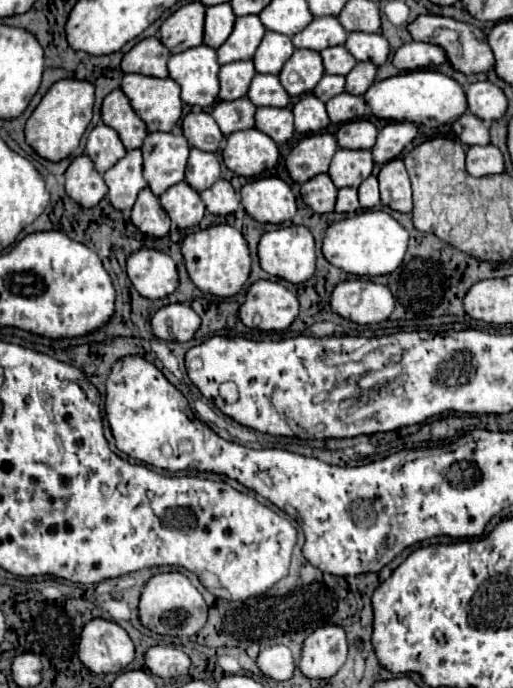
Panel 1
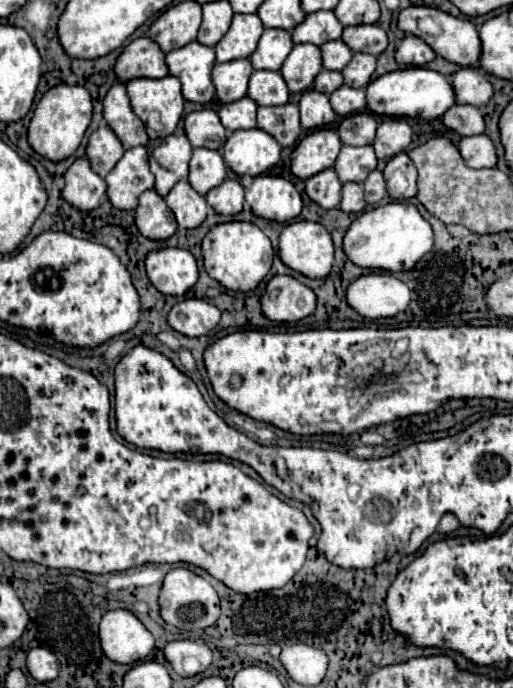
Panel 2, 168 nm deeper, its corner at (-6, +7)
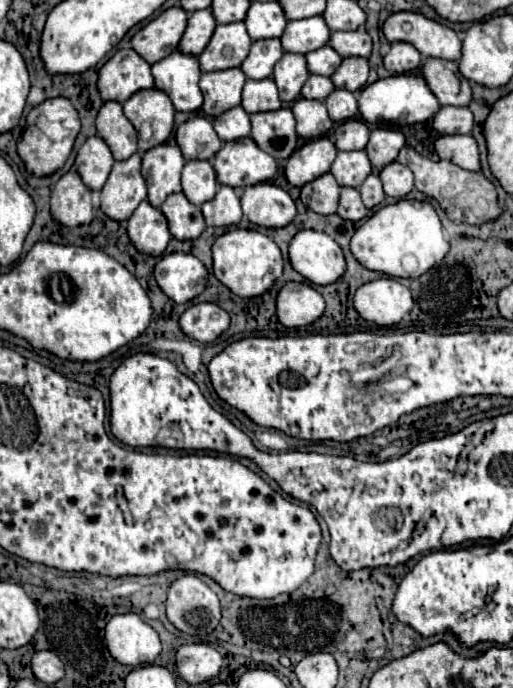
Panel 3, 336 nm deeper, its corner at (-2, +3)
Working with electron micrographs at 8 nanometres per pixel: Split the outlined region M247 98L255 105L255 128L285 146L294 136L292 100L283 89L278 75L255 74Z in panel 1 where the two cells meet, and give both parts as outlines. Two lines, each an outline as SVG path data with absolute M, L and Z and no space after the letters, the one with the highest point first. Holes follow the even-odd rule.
M255 74L246 97L256 108L284 108L289 107L292 103L290 95L283 89L278 75Z
M291 106L256 108L255 128L269 135L278 145L285 146L296 133Z

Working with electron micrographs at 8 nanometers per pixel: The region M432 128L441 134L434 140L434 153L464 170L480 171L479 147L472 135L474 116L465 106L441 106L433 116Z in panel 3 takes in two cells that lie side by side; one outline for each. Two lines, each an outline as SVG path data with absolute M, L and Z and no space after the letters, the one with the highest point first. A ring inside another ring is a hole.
M441 106L433 116L432 128L441 135L472 135L474 116L465 106Z
M441 135L434 140L434 153L464 170L480 171L479 147L473 135Z

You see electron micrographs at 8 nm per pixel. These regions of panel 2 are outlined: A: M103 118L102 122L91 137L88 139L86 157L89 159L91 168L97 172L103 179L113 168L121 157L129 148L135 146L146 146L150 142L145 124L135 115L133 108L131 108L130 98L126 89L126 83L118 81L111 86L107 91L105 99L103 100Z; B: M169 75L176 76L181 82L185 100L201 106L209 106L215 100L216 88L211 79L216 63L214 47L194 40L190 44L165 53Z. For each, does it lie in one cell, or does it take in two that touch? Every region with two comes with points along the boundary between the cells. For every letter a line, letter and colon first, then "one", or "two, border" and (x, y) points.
A: two, border (105, 121), (122, 143), (125, 151)
B: one

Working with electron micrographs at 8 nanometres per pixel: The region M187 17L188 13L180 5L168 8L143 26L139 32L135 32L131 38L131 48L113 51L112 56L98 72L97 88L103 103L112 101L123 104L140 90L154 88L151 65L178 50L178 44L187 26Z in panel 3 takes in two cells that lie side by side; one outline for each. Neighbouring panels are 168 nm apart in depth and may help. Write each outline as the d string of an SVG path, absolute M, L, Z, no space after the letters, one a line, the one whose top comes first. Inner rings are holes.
M180 7L168 8L153 18L131 38L131 48L149 65L178 50L187 26L188 13Z
M132 48L113 51L98 72L97 88L104 102L123 104L140 90L154 88L151 65Z

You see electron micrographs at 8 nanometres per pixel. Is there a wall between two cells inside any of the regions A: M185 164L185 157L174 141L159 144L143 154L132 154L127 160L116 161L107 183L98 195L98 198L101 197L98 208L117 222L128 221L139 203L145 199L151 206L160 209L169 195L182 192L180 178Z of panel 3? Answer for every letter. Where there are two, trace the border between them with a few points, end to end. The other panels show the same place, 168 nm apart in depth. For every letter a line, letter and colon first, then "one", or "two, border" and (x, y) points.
A: two, border (141, 154), (140, 174), (146, 185), (146, 198)

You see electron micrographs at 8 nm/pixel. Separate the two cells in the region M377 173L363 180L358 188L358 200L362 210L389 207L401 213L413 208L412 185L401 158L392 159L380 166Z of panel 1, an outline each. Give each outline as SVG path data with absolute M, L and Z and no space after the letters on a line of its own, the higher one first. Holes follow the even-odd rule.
M395 158L380 167L376 174L382 206L410 213L413 208L412 185L403 160Z
M373 173L359 185L358 200L362 210L373 210L375 207L382 207L377 174Z

